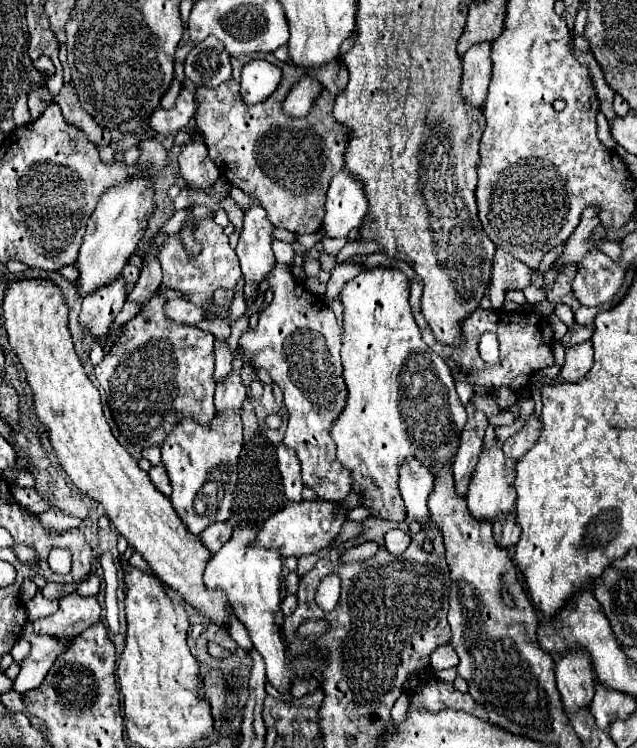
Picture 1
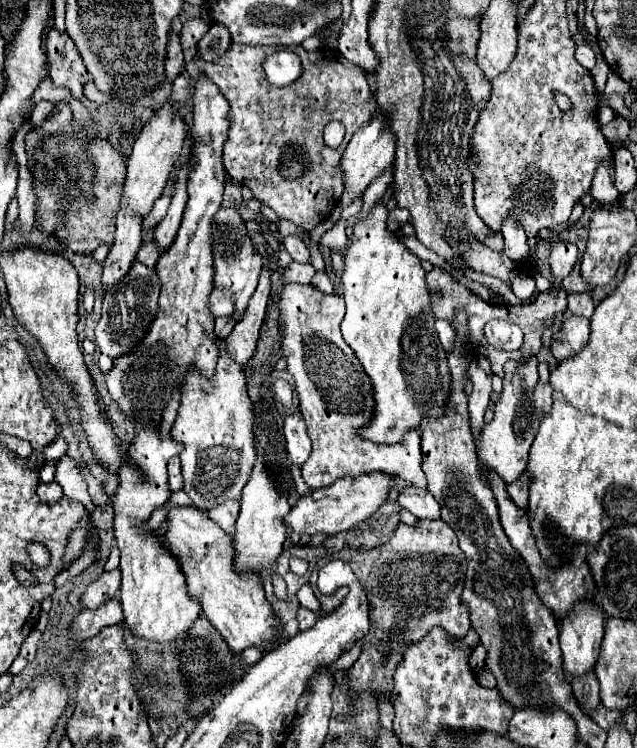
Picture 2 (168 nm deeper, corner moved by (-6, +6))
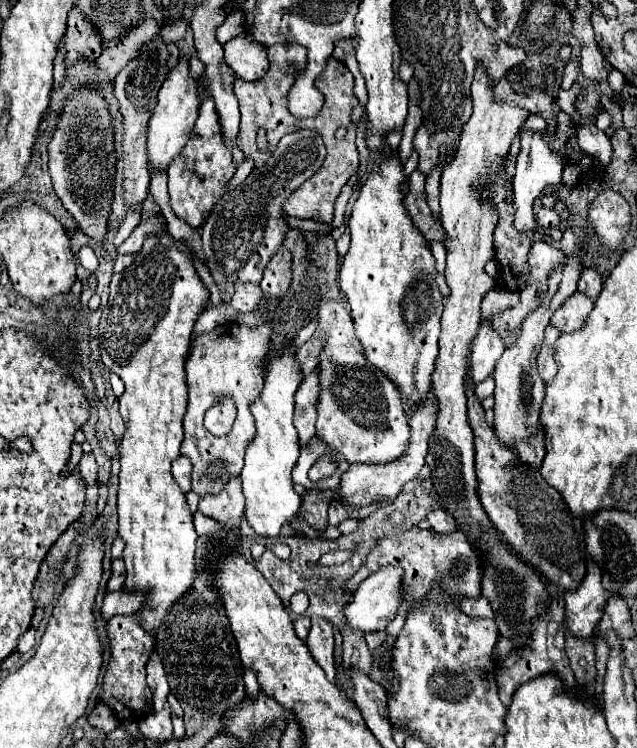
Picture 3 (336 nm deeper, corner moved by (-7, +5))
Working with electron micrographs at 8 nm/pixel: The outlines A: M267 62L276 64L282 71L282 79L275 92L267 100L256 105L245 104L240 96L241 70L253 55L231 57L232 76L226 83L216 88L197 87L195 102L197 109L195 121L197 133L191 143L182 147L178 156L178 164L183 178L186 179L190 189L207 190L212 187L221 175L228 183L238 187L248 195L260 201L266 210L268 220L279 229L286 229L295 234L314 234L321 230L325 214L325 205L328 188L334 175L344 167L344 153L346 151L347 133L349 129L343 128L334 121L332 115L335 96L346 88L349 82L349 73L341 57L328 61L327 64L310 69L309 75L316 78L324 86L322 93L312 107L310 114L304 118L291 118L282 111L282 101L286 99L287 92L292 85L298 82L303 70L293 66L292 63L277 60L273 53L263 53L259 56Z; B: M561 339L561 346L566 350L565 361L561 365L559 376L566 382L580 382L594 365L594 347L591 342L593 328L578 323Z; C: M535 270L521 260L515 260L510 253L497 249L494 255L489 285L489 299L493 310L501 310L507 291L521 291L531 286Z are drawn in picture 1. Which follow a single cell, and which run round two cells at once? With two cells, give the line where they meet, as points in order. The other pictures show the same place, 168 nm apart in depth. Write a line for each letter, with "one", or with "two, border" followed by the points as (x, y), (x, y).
A: two, border (196, 134), (202, 139), (209, 159), (221, 174)
B: two, border (590, 340), (583, 340), (576, 346), (565, 349)
C: one

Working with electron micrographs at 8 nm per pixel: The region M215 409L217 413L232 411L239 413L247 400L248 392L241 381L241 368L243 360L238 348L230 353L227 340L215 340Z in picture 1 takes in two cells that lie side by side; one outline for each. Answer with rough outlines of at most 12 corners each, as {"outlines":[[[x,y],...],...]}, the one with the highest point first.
{"outlines":[[[215,340],[215,383],[233,372],[233,353],[227,340]],[[241,351],[233,352],[232,374],[216,383],[217,413],[242,411],[248,397],[239,376]]]}

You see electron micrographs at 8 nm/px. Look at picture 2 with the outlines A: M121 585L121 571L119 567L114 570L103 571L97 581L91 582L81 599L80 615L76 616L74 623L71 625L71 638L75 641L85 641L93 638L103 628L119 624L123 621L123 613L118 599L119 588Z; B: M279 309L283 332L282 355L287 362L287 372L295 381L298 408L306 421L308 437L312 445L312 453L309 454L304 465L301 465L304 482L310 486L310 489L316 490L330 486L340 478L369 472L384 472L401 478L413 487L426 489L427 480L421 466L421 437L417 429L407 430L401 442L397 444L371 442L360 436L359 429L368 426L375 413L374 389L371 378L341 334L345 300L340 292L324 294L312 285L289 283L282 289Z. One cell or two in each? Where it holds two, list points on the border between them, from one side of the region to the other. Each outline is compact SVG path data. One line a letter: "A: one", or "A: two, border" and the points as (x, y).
A: two, border (117, 596), (111, 597), (94, 608), (85, 607), (81, 609)
B: one

